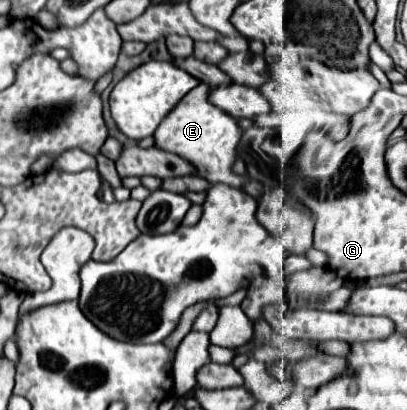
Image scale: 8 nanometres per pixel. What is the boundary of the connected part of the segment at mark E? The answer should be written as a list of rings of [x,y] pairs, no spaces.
[[[200,83],[196,89],[192,89],[192,93],[188,93],[188,97],[184,97],[184,101],[180,101],[180,105],[176,105],[176,109],[168,115],[168,121],[164,121],[164,125],[160,125],[160,129],[154,133],[156,147],[180,153],[184,159],[192,161],[192,165],[200,169],[198,175],[206,177],[210,183],[226,183],[242,189],[248,179],[236,175],[232,165],[237,158],[236,148],[244,131],[238,127],[236,117],[210,103],[210,91],[210,85]]]

